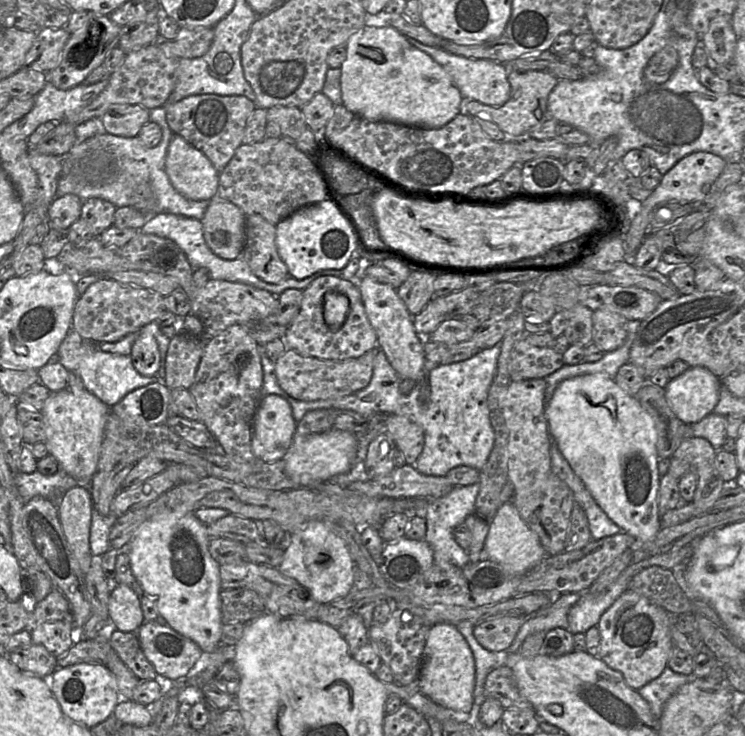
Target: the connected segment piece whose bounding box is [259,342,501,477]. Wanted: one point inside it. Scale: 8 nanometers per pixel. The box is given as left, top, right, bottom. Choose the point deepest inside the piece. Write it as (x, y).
(450, 403)

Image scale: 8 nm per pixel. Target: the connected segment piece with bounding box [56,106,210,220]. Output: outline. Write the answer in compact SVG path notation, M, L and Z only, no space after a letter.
M164 106L153 108L149 110L149 115L150 120L157 123L162 130L162 139L157 146L147 147L138 136L116 136L109 133L96 134L86 139L86 145L90 148L102 148L113 155L113 160L118 167L117 178L108 184L93 184L86 179L85 175L66 172L61 175L58 181L57 197L74 194L82 201L99 198L109 201L117 208L120 208L129 206L129 200L139 184L148 183L156 197L157 211L184 215L201 220L210 200L190 200L185 198L174 189L165 171L165 158L173 135L173 131L166 119L166 109Z

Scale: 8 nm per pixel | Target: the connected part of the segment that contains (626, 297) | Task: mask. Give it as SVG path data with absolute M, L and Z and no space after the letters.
M598 284L581 287L579 304L593 312L602 308L619 313L628 320L643 321L661 303L655 293L636 286Z

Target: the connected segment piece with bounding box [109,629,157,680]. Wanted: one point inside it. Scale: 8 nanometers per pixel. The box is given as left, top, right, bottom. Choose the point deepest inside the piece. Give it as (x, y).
(126, 644)

